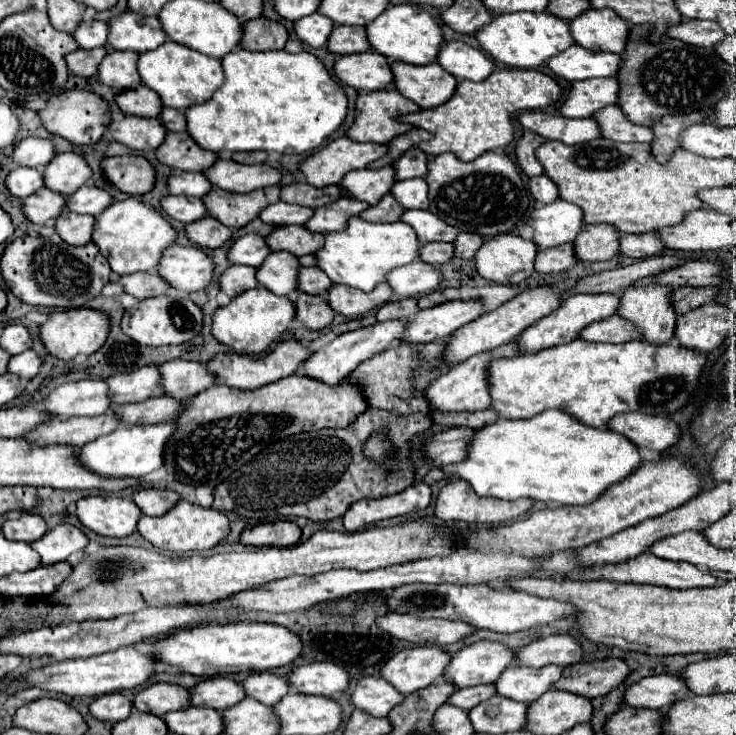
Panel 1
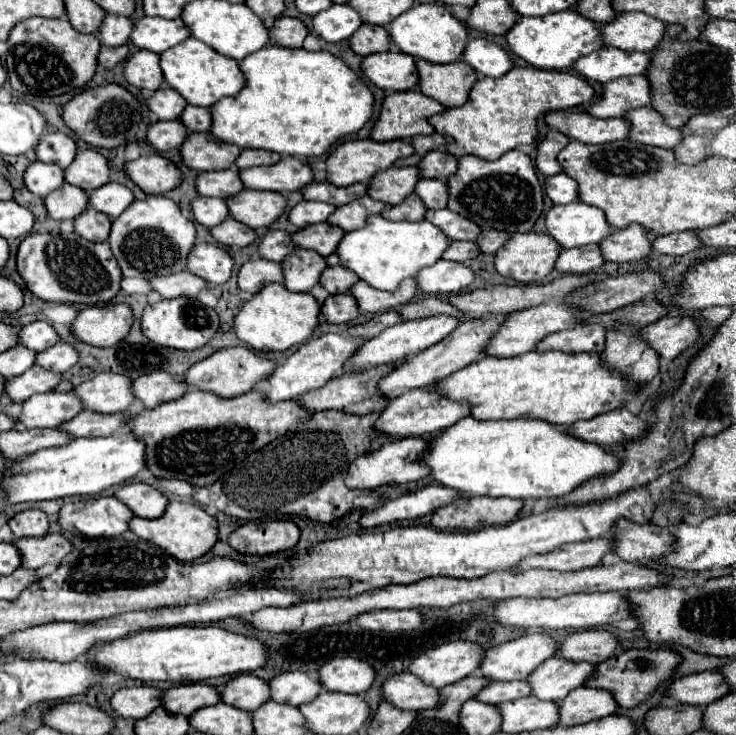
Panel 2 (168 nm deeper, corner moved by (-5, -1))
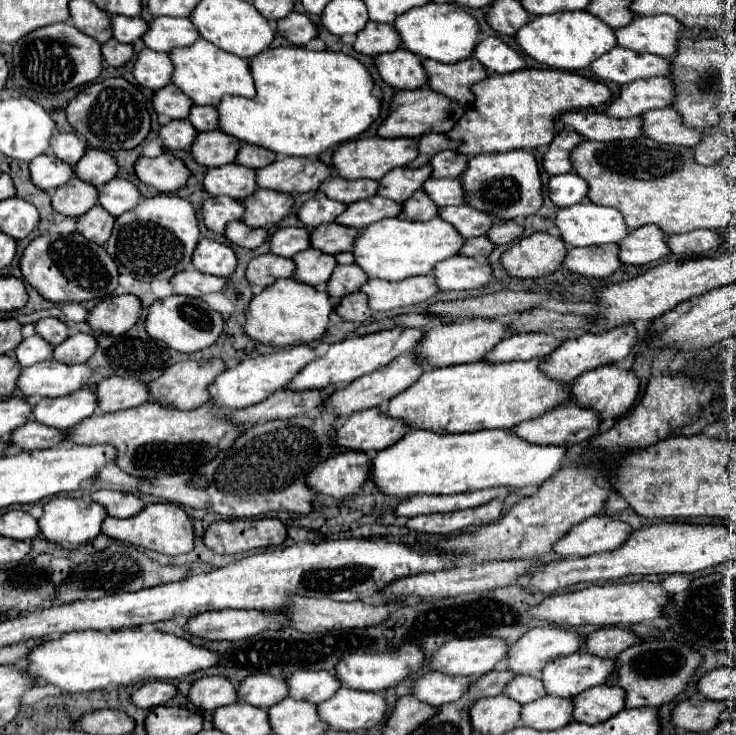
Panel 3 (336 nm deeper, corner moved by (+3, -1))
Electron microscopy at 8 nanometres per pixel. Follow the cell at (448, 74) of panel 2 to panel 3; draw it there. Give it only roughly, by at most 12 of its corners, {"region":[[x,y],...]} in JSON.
{"region":[[476,58],[422,60],[428,86],[472,104],[472,86],[488,78]]}

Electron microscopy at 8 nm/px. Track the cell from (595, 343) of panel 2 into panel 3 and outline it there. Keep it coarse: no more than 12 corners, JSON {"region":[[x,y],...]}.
{"region":[[512,334],[484,362],[532,360],[560,340],[550,334]]}

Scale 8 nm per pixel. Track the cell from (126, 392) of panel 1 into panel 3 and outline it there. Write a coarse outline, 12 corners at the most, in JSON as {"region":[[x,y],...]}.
{"region":[[78,390],[40,398],[32,416],[44,426],[68,430],[92,416],[96,394]]}

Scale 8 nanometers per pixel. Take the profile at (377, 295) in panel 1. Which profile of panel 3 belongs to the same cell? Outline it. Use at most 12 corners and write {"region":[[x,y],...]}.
{"region":[[434,276],[368,280],[374,312],[412,306],[440,292]]}

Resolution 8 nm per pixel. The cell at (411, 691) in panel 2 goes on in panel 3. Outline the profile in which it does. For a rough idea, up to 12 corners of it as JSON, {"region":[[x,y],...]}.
{"region":[[430,672],[414,696],[442,706],[464,696],[474,676]]}

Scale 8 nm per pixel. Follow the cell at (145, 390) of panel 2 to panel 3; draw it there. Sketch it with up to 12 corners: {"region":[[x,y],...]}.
{"region":[[106,378],[96,386],[102,412],[148,402],[148,388],[132,378]]}

